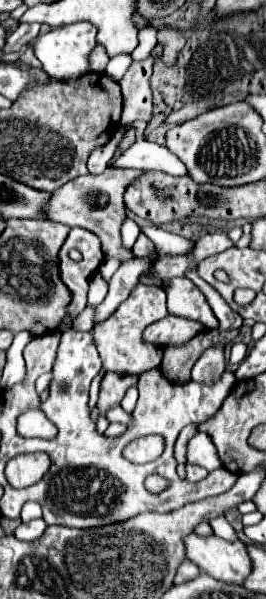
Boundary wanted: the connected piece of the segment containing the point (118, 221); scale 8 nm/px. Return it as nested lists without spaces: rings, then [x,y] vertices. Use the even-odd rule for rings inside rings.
[[[107,167],[101,175],[83,175],[77,179],[71,179],[63,187],[59,187],[53,193],[53,199],[49,201],[49,221],[59,221],[69,227],[83,227],[95,233],[103,243],[103,253],[109,257],[117,257],[121,261],[127,261],[133,257],[131,251],[125,251],[121,247],[121,225],[127,219],[123,195],[129,183],[133,183],[143,171],[141,169],[117,169]]]

